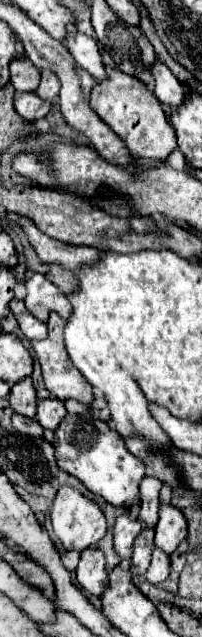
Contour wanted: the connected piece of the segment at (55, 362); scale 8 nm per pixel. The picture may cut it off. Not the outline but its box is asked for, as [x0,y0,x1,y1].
[33,314,93,402]

